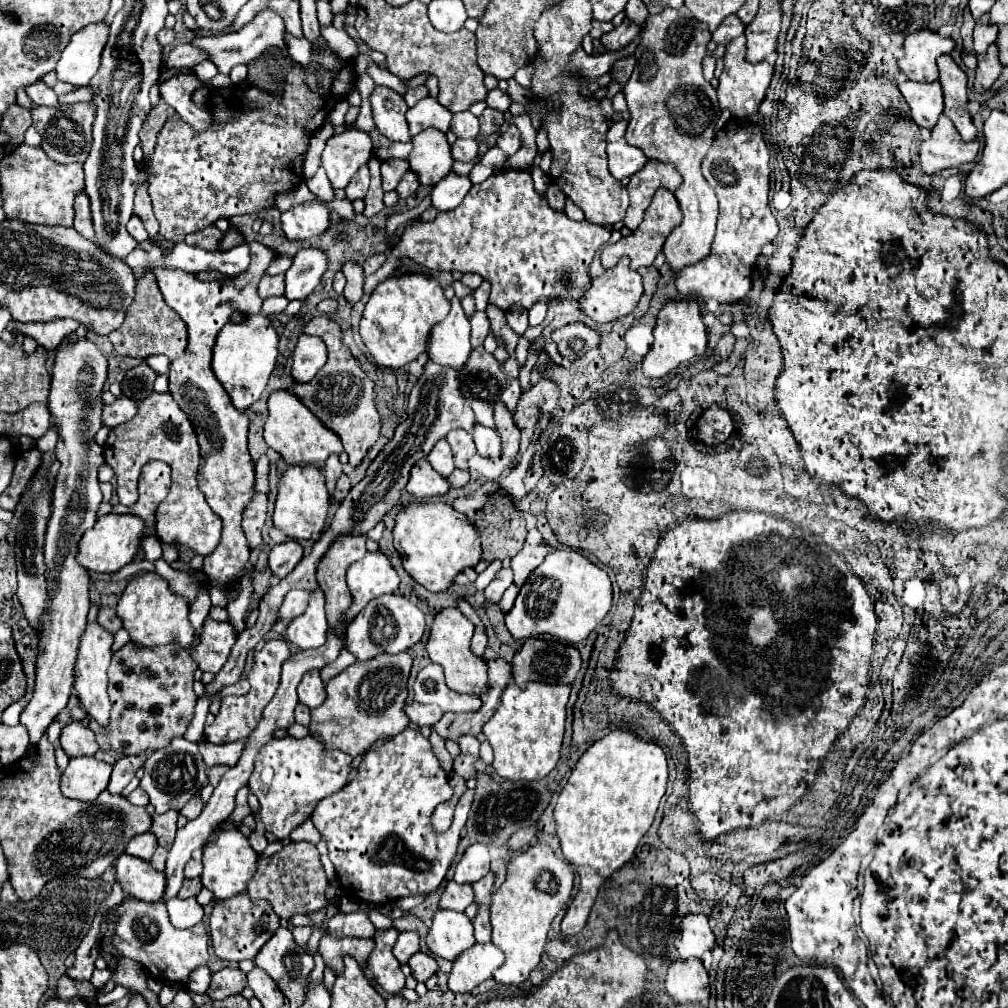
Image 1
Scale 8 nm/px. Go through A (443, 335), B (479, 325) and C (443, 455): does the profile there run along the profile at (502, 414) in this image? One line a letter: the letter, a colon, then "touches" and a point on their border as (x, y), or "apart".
A: apart
B: apart
C: apart

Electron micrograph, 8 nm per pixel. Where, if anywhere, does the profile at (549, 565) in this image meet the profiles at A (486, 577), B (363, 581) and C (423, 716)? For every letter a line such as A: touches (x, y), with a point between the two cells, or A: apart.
A: apart
B: apart
C: apart

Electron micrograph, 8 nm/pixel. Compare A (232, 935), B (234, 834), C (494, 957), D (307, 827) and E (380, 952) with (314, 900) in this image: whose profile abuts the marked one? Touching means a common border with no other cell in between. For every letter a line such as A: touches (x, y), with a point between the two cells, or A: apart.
A: touches (263, 899)
B: touches (253, 874)
C: apart
D: touches (305, 841)
E: apart

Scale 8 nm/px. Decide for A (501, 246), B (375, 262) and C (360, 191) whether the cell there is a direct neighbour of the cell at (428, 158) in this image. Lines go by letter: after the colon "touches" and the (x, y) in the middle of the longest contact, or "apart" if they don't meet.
A: apart
B: apart
C: apart

